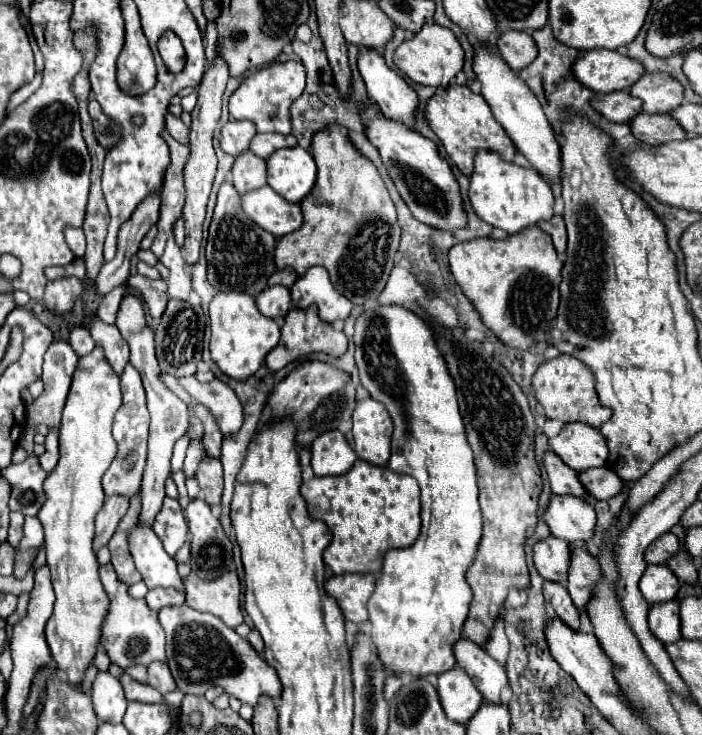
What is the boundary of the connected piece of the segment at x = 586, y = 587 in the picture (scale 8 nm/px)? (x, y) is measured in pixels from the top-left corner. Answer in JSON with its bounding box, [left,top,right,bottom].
[567,545,603,615]

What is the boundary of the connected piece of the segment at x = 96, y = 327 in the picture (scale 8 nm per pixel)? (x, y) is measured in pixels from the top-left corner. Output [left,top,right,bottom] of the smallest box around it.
[91,319,129,375]

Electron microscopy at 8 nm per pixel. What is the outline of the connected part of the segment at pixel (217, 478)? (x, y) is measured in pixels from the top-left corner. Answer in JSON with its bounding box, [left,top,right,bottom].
[197,457,223,507]

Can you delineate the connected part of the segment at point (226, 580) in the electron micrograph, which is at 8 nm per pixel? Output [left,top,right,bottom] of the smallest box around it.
[185,571,243,629]

